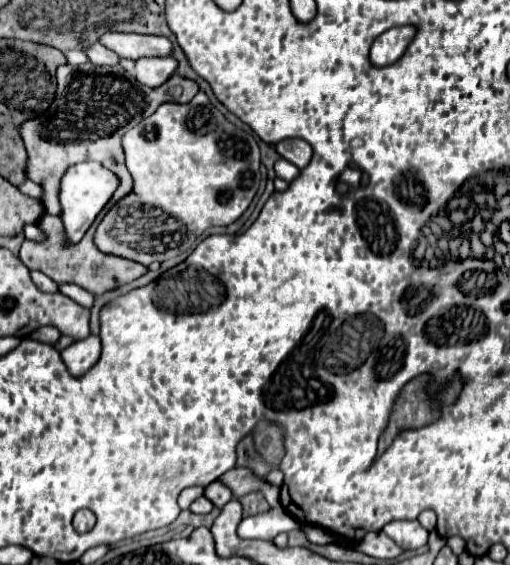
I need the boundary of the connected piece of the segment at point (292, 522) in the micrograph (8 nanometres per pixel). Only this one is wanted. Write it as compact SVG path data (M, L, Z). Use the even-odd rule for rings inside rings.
M273 506L269 512L243 518L238 526L244 539L273 540L283 530L297 528L299 522L285 512L283 506Z

